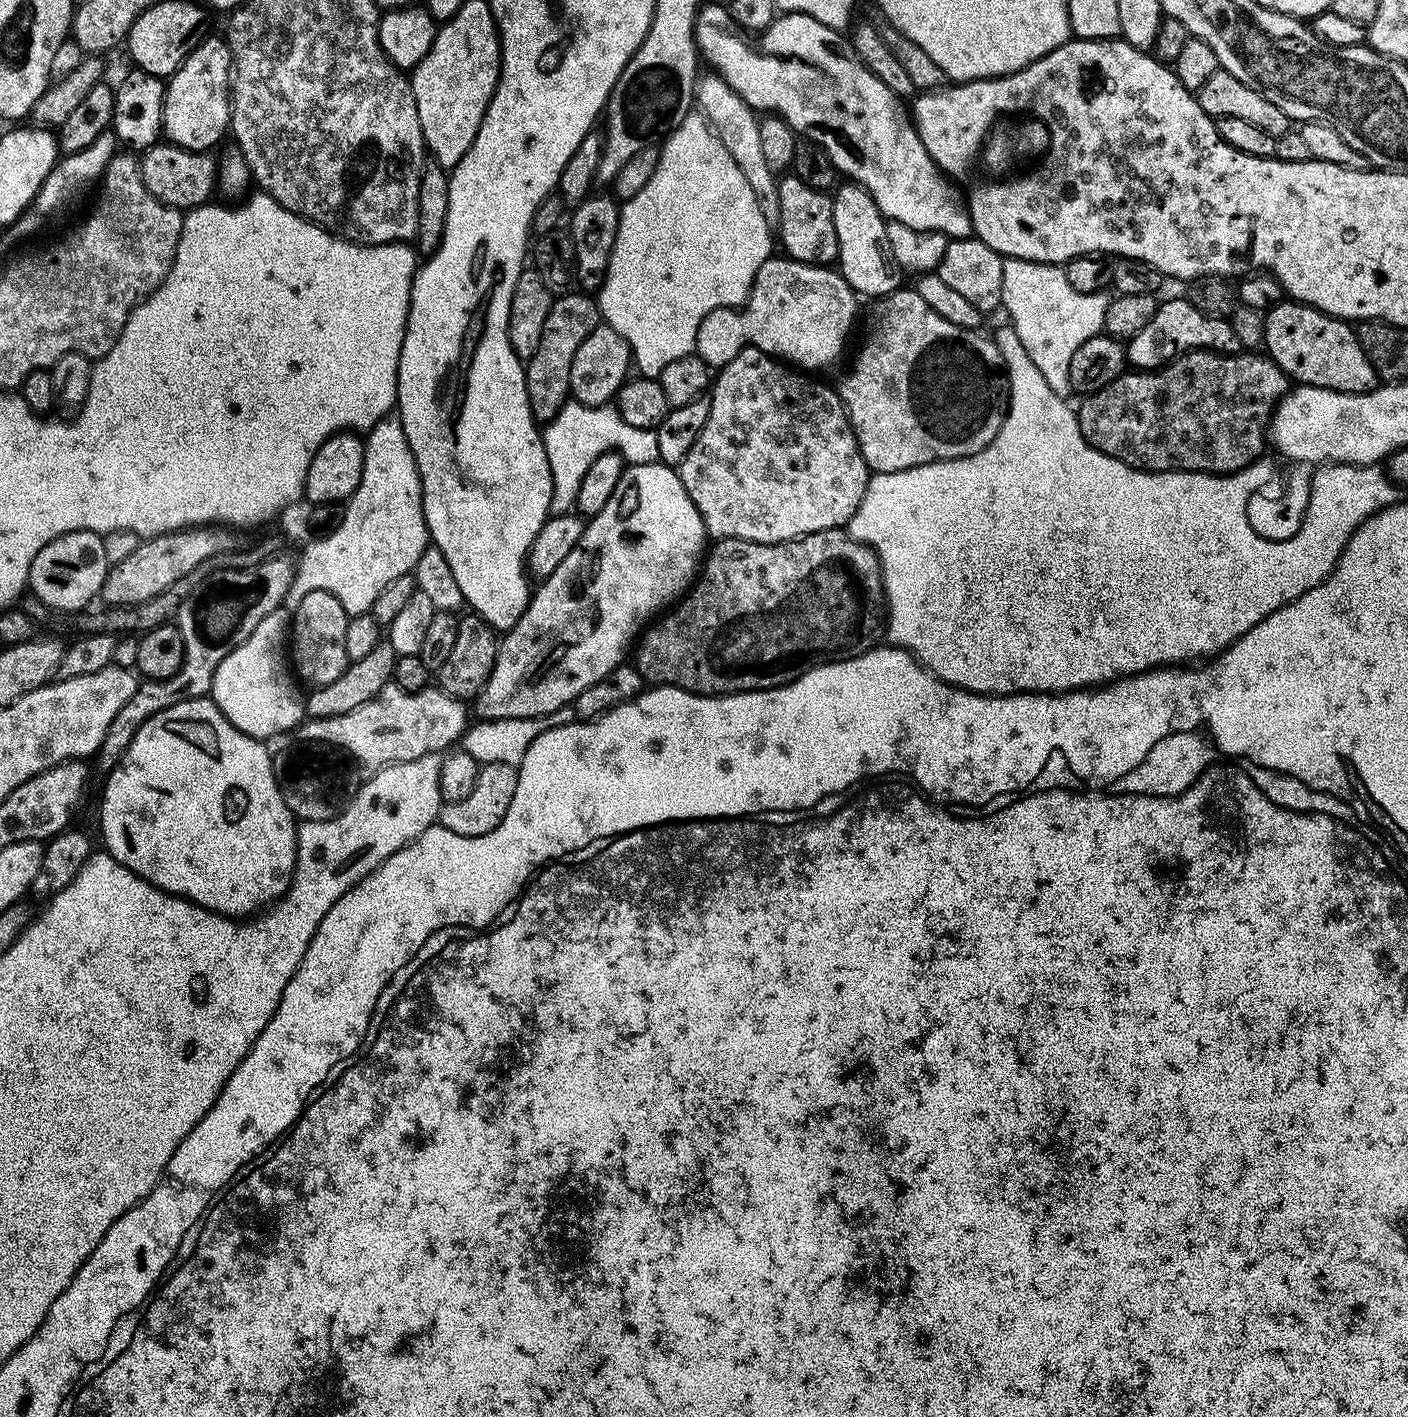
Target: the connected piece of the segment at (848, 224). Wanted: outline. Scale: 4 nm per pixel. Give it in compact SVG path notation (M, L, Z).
M841 183L832 196L832 213L840 247L838 270L853 290L861 297L879 298L889 296L901 287L902 269L894 254L890 254L890 238L886 238L885 218L868 191L861 184Z

